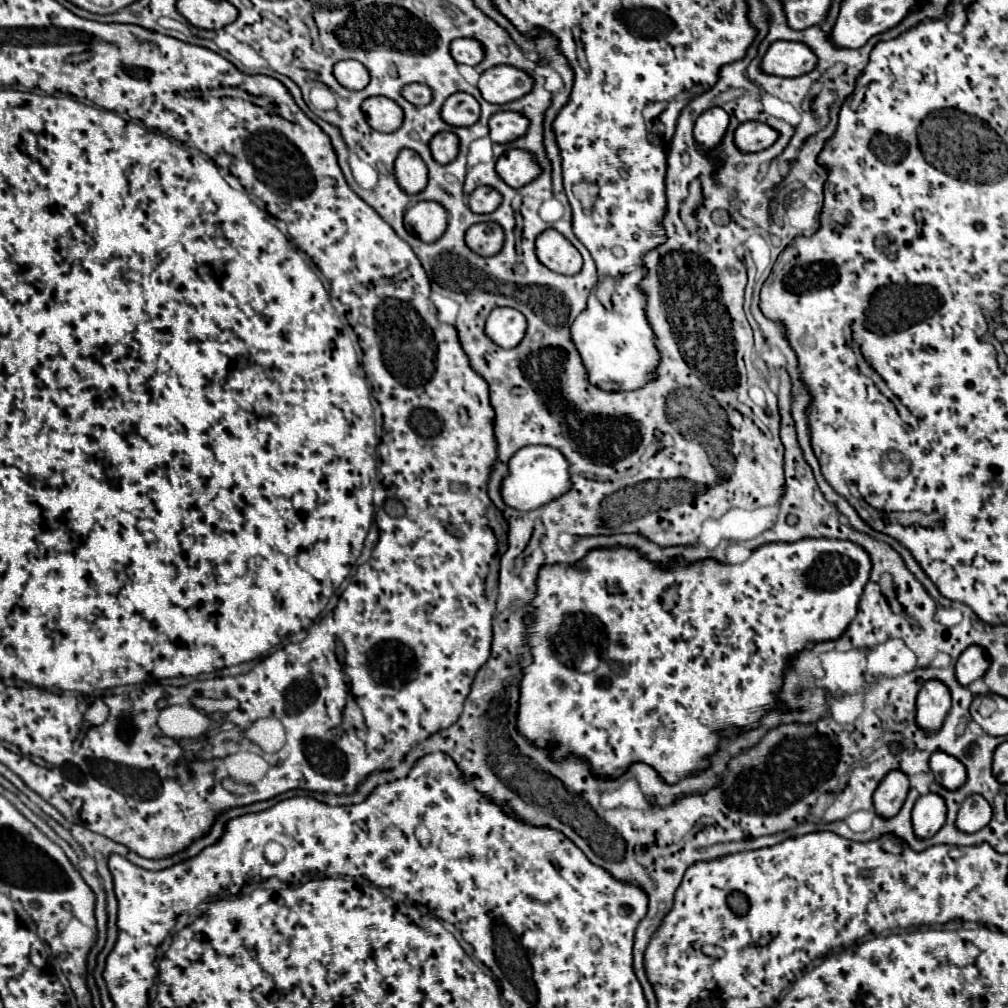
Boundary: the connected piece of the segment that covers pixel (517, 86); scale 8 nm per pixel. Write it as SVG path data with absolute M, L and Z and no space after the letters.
M502 64L486 70L480 76L478 88L484 100L492 104L506 104L528 94L534 88L534 78L526 70Z

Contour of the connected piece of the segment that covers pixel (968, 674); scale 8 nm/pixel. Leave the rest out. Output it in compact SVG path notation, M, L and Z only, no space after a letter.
M976 644L968 646L960 654L960 658L956 662L956 678L958 678L958 682L962 686L968 686L970 682L982 678L984 672L988 670L988 664L990 664L990 658L986 656L984 648L980 648Z

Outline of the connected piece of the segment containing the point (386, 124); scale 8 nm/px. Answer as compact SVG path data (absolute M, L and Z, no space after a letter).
M386 96L366 98L362 110L366 114L368 124L378 132L394 132L404 122L402 108L394 100L388 100Z

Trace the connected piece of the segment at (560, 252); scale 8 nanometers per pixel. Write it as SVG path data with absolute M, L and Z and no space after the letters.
M544 230L536 238L538 260L558 274L578 274L582 268L580 252L556 230Z

